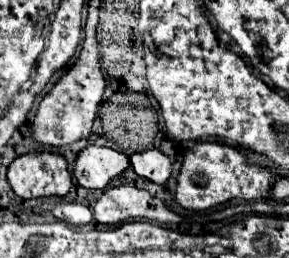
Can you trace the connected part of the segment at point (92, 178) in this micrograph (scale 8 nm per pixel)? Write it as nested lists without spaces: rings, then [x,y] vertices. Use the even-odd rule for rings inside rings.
[[[88,145],[80,151],[74,175],[82,187],[88,189],[104,189],[116,175],[130,167],[130,159],[114,149]]]

